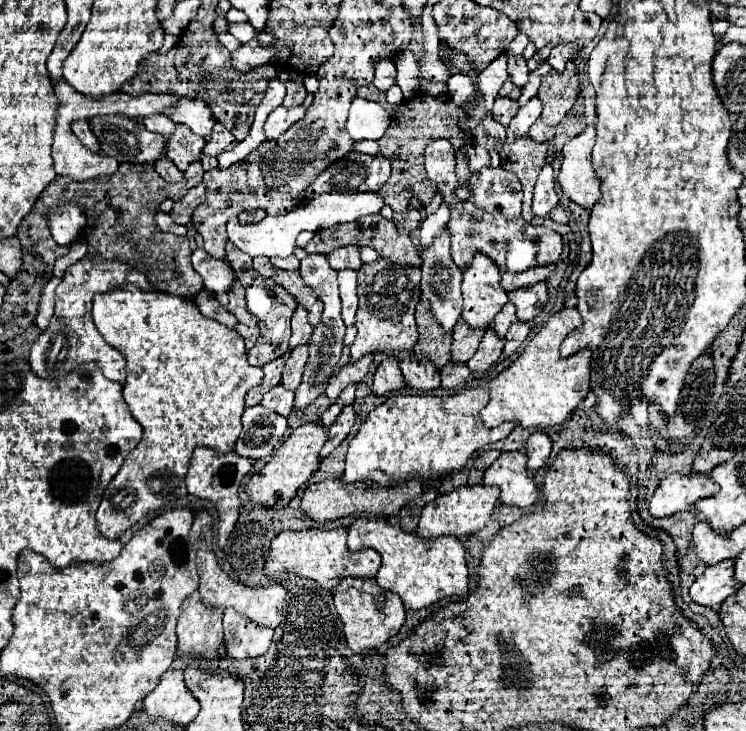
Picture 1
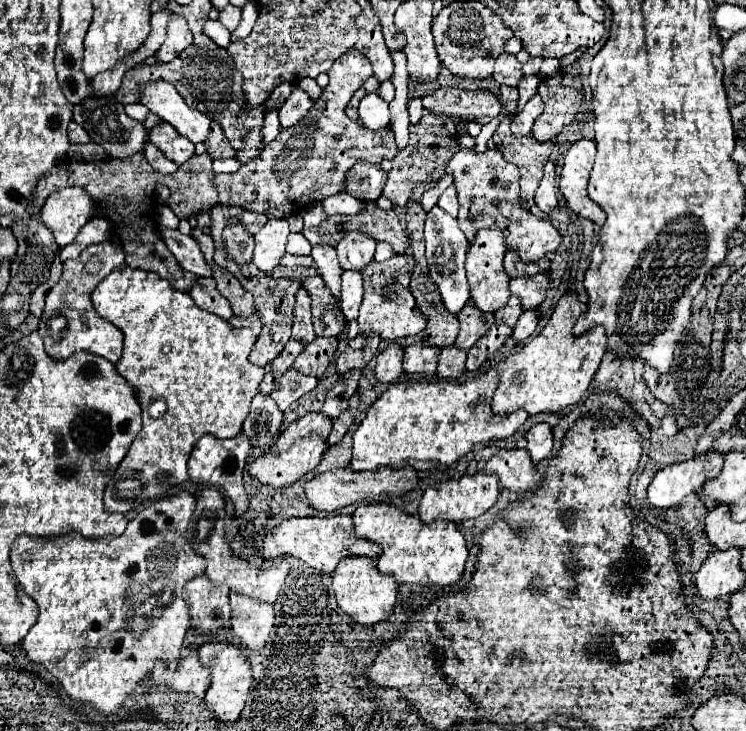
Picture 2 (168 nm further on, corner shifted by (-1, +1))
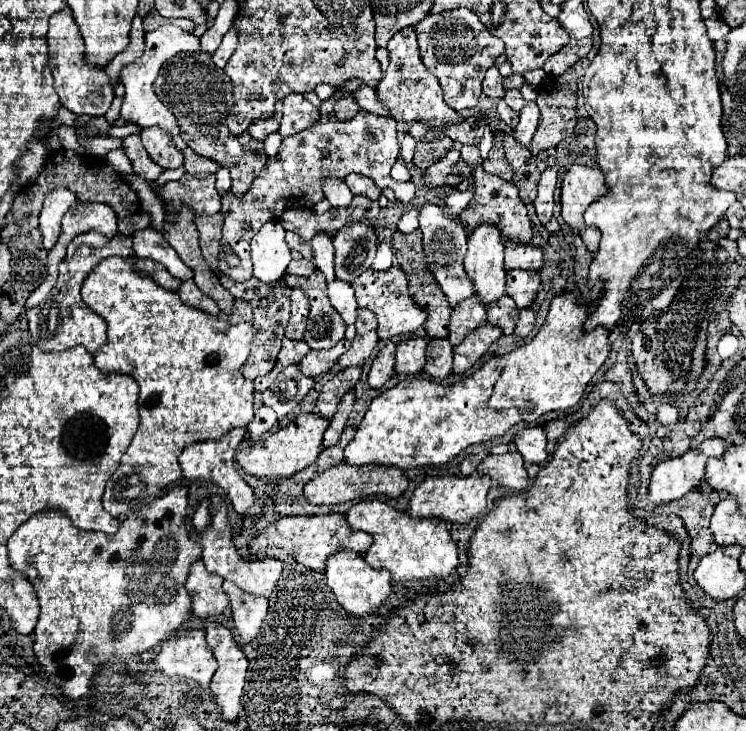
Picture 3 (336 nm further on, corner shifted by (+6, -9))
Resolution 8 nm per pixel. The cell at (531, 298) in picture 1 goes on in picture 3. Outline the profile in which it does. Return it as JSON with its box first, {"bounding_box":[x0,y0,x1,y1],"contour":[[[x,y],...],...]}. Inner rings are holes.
{"bounding_box":[506,271,540,309],"contour":[[[510,271],[506,275],[506,293],[516,301],[518,309],[528,309],[538,293],[540,275],[534,271]]]}

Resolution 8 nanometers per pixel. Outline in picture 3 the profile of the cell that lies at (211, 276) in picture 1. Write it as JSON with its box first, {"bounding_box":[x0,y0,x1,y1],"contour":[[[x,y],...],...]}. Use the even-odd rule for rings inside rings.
{"bounding_box":[132,227,192,281],"contour":[[[152,227],[140,229],[132,233],[134,237],[134,255],[136,257],[152,257],[154,261],[162,263],[170,275],[188,281],[192,279],[192,269],[184,265],[184,261],[176,255],[176,251],[170,247],[170,243],[164,239],[162,233],[158,233]]]}

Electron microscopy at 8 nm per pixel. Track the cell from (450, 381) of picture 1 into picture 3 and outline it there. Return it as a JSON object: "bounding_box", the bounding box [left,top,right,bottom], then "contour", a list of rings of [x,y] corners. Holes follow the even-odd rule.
{"bounding_box":[424,339,452,381],"contour":[[[430,339],[424,373],[434,381],[444,381],[452,373],[452,345],[448,339]]]}

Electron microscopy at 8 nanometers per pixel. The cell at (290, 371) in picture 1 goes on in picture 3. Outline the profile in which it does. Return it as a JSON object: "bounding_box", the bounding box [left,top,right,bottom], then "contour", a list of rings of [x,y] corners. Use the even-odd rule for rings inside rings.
{"bounding_box":[300,339,350,377],"contour":[[[342,339],[340,343],[336,343],[336,347],[332,349],[320,349],[320,351],[310,351],[302,361],[300,361],[300,371],[306,375],[306,377],[318,377],[326,371],[332,369],[332,365],[338,361],[340,355],[344,355],[350,347],[350,341]]]}

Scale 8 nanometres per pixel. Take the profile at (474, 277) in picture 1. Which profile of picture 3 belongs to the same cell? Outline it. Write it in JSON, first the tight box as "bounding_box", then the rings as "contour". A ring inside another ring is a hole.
{"bounding_box":[464,223,504,305],"contour":[[[482,223],[470,233],[464,271],[484,305],[494,303],[504,295],[504,243],[500,231],[490,223]]]}

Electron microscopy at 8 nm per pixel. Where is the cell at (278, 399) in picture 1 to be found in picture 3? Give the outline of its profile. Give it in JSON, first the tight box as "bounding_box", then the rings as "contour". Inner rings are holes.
{"bounding_box":[262,365,314,419],"contour":[[[288,365],[276,381],[262,393],[262,403],[276,411],[278,419],[286,417],[312,389],[314,381],[306,375],[300,375],[298,365]]]}

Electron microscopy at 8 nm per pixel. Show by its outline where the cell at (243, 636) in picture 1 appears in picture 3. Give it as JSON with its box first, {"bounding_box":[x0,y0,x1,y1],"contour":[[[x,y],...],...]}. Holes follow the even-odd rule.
{"bounding_box":[224,581,268,643],"contour":[[[224,581],[224,591],[230,597],[234,627],[238,629],[240,639],[250,643],[260,633],[260,625],[268,611],[268,599],[256,599],[228,581]]]}

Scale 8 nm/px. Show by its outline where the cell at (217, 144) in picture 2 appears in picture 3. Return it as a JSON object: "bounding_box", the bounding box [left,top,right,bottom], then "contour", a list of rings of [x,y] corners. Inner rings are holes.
{"bounding_box":[184,149,220,177],"contour":[[[184,149],[184,169],[196,177],[208,177],[220,169],[220,165],[214,159],[206,159],[192,149]]]}

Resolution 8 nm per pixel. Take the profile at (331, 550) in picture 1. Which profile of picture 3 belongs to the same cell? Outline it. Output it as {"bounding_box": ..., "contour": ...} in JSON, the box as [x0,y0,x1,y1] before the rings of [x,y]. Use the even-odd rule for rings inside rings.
{"bounding_box":[264,513,372,569],"contour":[[[328,513],[328,515],[316,515],[316,517],[284,517],[280,521],[276,521],[274,525],[270,525],[264,533],[266,539],[266,547],[278,547],[284,549],[294,561],[298,561],[304,567],[312,567],[312,569],[324,569],[326,559],[342,549],[352,549],[360,555],[364,555],[370,545],[372,545],[372,535],[364,533],[364,531],[352,531],[346,523],[344,515],[338,513]],[[358,537],[358,539],[356,539]],[[358,541],[358,545],[356,545]]]}

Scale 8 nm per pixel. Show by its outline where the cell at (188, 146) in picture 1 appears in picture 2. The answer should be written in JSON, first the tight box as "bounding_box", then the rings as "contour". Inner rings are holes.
{"bounding_box":[149,121,195,165],"contour":[[[165,121],[155,125],[155,129],[149,129],[149,141],[155,143],[155,147],[159,151],[163,151],[167,155],[167,159],[171,159],[177,165],[183,165],[185,161],[189,161],[193,157],[193,151],[195,151],[195,145],[189,139],[181,137]]]}

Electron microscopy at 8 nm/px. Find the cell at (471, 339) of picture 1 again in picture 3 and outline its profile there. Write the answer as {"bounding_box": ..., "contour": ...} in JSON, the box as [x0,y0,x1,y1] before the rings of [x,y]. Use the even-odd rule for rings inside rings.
{"bounding_box":[448,295,486,347],"contour":[[[472,295],[464,303],[460,303],[456,311],[452,311],[448,341],[452,343],[452,347],[458,347],[468,333],[482,327],[484,323],[486,323],[486,307],[484,303],[480,303],[480,299],[476,299],[476,295]]]}

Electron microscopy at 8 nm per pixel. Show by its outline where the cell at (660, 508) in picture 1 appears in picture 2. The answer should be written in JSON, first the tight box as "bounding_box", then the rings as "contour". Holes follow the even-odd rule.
{"bounding_box":[647,453,723,509],"contour":[[[709,453],[689,461],[671,463],[659,469],[647,487],[647,499],[659,509],[677,505],[683,497],[695,493],[707,479],[719,475],[723,467],[723,453]]]}

